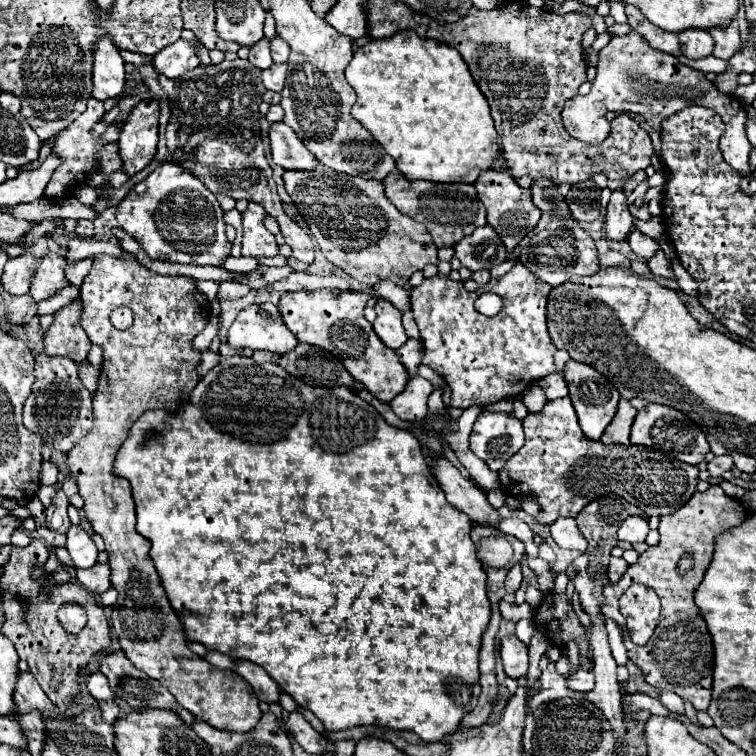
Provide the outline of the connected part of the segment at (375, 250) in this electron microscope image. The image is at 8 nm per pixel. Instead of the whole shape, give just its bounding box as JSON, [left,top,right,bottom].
[283,167,437,287]

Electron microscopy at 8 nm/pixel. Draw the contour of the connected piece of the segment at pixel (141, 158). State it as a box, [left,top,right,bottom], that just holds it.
[119,99,159,177]

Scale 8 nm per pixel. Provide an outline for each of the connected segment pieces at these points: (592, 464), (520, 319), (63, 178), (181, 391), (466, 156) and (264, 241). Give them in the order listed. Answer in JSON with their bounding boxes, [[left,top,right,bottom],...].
[[499,397,699,525],[411,261,555,409],[43,99,105,201],[67,251,261,733],[345,29,501,183],[241,203,279,257]]

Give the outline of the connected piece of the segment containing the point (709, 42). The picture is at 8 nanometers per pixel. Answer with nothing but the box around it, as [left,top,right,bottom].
[679,29,713,59]

